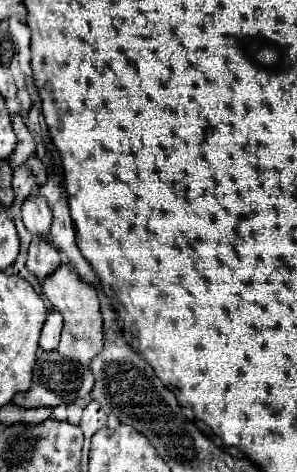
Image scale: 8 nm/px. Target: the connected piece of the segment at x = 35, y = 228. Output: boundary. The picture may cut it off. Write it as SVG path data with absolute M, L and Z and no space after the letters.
M32 193L20 207L22 221L26 229L36 237L48 237L50 225L52 225L52 211L46 203L46 199L38 193Z

